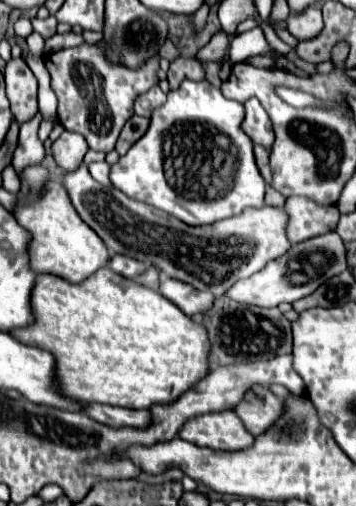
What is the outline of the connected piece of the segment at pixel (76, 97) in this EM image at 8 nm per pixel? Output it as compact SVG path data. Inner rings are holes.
M79 45L47 55L45 65L51 75L53 91L61 105L61 125L69 131L83 133L91 149L109 153L115 147L123 125L133 115L135 97L157 85L159 57L155 57L155 61L147 61L143 69L131 71L123 69L121 65L103 61L103 53L99 53L99 47Z

